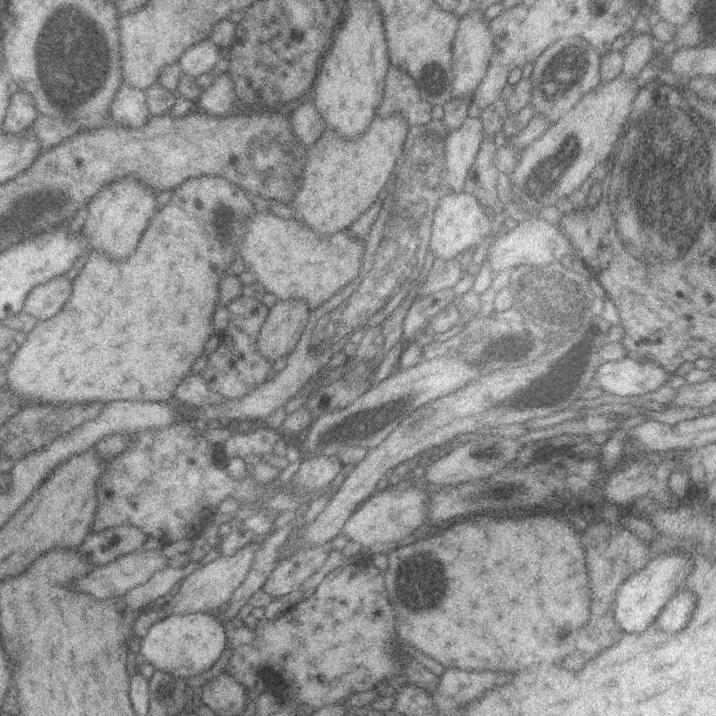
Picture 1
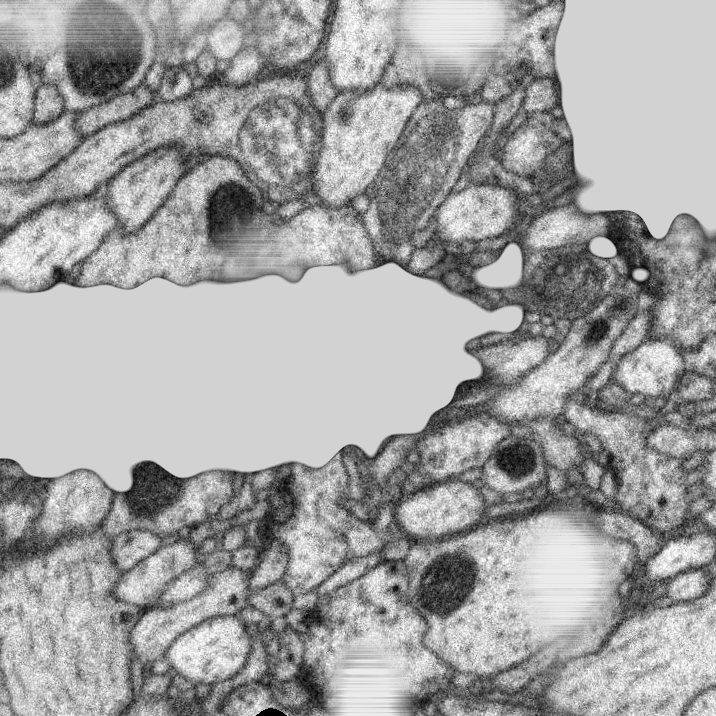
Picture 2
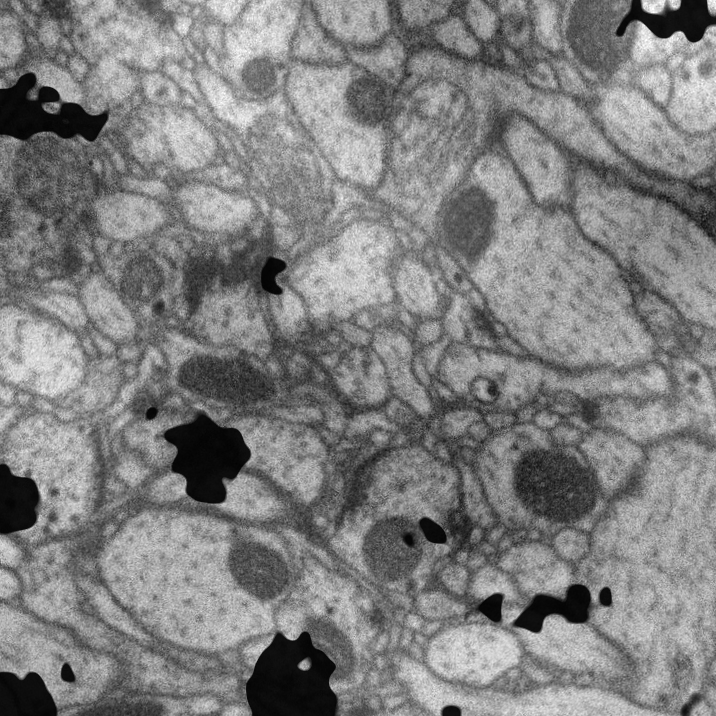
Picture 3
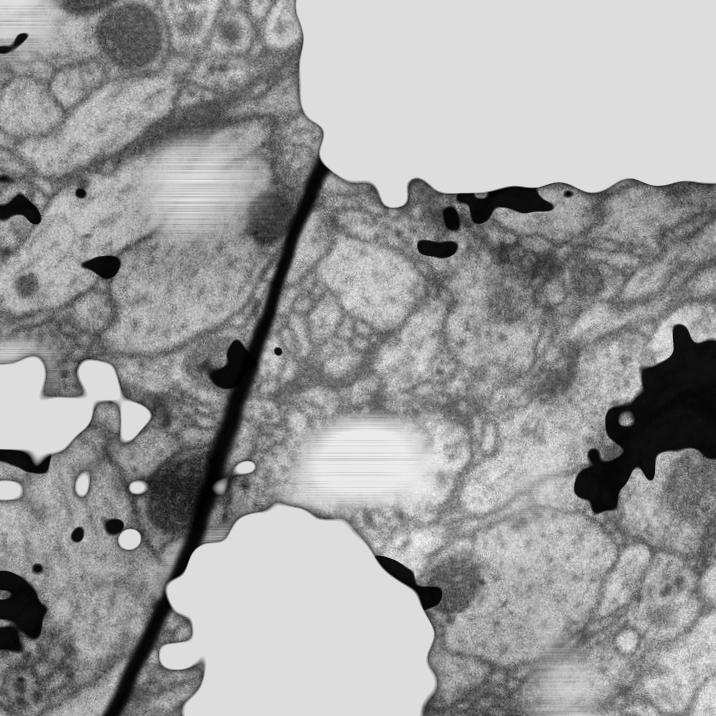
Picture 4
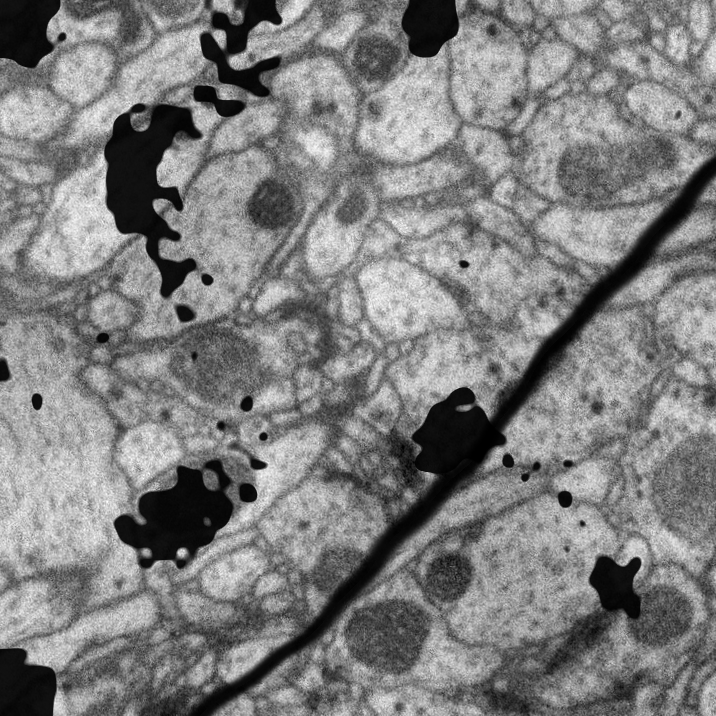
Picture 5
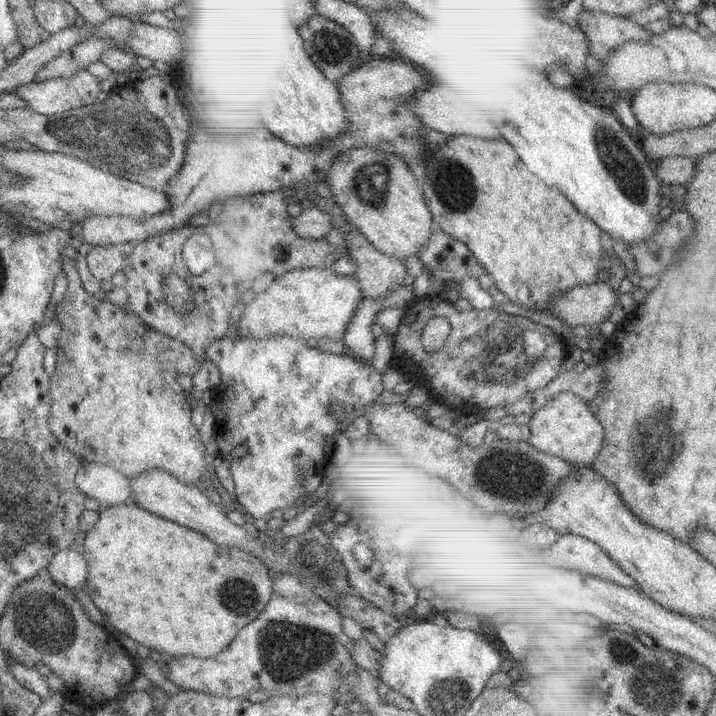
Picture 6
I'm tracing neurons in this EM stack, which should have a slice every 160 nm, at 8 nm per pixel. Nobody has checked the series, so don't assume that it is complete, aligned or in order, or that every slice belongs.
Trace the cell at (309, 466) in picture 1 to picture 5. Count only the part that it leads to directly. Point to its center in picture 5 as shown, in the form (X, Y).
(337, 533)

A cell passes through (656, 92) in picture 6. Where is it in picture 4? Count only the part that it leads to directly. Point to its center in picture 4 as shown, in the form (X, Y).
(26, 108)

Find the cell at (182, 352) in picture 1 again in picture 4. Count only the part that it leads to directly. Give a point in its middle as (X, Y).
(204, 264)

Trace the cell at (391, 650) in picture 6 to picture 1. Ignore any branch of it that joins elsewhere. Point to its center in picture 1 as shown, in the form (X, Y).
(187, 645)

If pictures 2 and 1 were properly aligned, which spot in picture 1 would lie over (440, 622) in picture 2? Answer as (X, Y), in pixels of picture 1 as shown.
(430, 612)

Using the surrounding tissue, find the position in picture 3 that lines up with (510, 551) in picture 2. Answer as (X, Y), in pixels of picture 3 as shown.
(203, 543)

